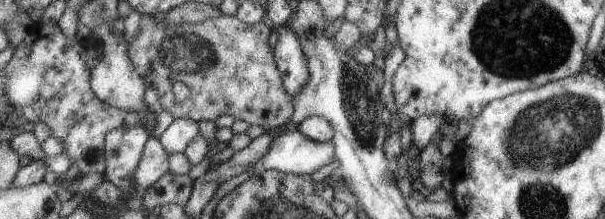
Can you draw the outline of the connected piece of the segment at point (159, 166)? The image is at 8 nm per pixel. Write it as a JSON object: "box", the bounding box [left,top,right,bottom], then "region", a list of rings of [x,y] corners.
{"box":[133,137,169,196],"region":[[[150,137],[143,159],[133,173],[133,183],[137,185],[135,189],[139,191],[139,195],[145,196],[167,173],[169,173],[169,154],[161,145],[160,139]]]}

